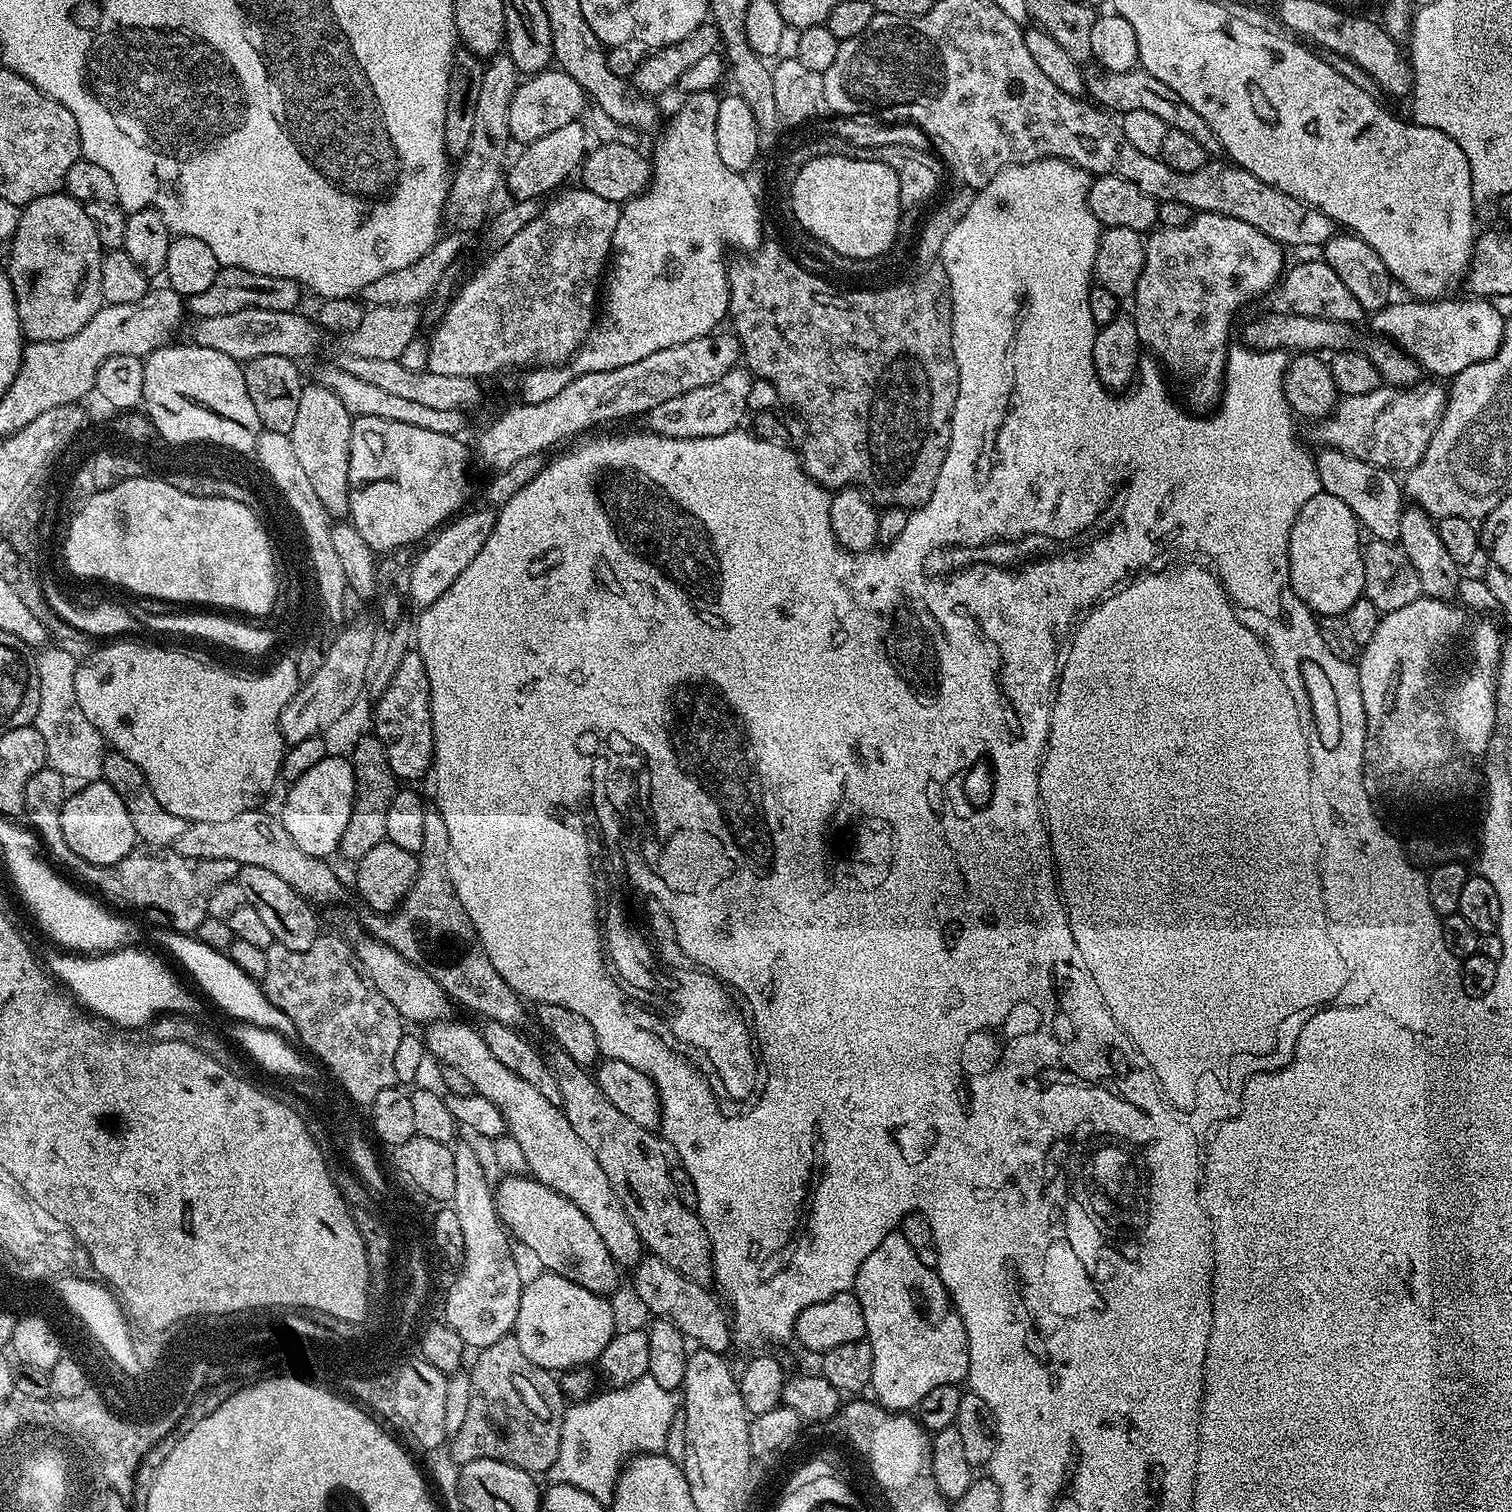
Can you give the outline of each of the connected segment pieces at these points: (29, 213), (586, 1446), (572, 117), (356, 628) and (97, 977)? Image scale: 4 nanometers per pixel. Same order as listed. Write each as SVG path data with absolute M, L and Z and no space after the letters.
M59 191L46 194L42 198L34 198L34 202L23 205L10 247L12 253L8 256L6 267L14 290L20 333L25 341L37 344L65 340L78 334L78 330L82 330L82 326L86 326L86 322L90 322L90 318L98 314L104 304L102 262L106 252L100 247L94 222L90 222L90 214L86 214L80 201Z
M650 1375L638 1378L630 1386L625 1388L614 1388L604 1390L604 1393L593 1395L591 1398L579 1402L572 1402L565 1407L564 1420L560 1423L560 1449L558 1456L554 1462L554 1466L550 1466L550 1470L546 1474L547 1479L553 1484L573 1484L578 1486L578 1490L586 1490L586 1494L590 1494L595 1500L608 1502L612 1499L612 1489L616 1487L616 1480L620 1477L622 1465L633 1454L660 1454L665 1451L664 1443L668 1440L668 1431L672 1428L672 1419L678 1416L678 1400L673 1393L662 1390L662 1386L658 1386L658 1382L654 1382L654 1378Z
M552 66L542 72L529 75L525 82L517 83L516 93L510 102L510 134L517 145L532 144L536 139L546 138L562 126L579 121L584 112L586 94L570 74Z
M349 623L349 628L344 628L336 637L334 635L331 637L330 643L323 649L322 655L319 657L322 666L318 669L318 674L314 674L314 678L303 681L290 698L290 702L282 710L280 715L280 733L284 735L285 745L297 744L302 742L302 738L310 738L311 736L327 733L327 728L334 727L355 706L360 692L362 696L362 693L365 691L366 666L369 666L370 652L374 648L378 632L377 629L372 629L368 624L358 623Z
M109 953L85 958L81 955L76 962L60 964L55 970L64 980L71 981L71 995L89 1013L104 1017L123 1029L136 1030L139 1024L147 1025L153 1019L152 1010L158 1006L158 1000L160 1006L176 1006L176 1014L180 1014L183 1008L188 1008L190 1001L185 999L176 984L169 980L164 968L148 956L131 955L119 958Z

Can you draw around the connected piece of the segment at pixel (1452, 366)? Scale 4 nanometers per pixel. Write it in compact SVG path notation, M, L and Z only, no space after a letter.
M1407 298L1408 300L1400 300L1397 302L1389 302L1384 308L1380 308L1377 312L1371 313L1370 320L1372 320L1372 332L1376 334L1383 334L1385 337L1391 339L1393 344L1396 344L1406 354L1410 354L1419 362L1421 369L1425 373L1433 372L1436 376L1445 376L1445 378L1451 378L1457 376L1462 370L1466 370L1466 366L1474 366L1478 362L1486 362L1491 356L1495 354L1500 348L1500 344L1503 342L1503 330L1505 316L1498 314L1494 310L1491 299L1488 298L1467 298L1468 300L1452 300L1456 298L1445 298L1443 300L1418 300L1415 298Z

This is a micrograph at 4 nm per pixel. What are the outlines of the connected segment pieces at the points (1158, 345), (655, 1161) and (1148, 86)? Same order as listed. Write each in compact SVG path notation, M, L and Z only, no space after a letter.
M1196 212L1191 222L1186 226L1178 226L1177 228L1157 227L1155 231L1147 237L1144 246L1142 274L1138 278L1135 293L1130 300L1130 303L1132 303L1130 315L1134 326L1138 326L1138 338L1140 339L1141 345L1143 345L1147 351L1149 348L1149 350L1153 352L1149 353L1151 353L1169 373L1172 371L1173 374L1184 383L1184 396L1188 399L1186 404L1189 409L1204 414L1217 407L1218 401L1224 391L1224 374L1228 367L1228 354L1230 351L1228 339L1232 336L1232 319L1235 318L1236 311L1238 311L1243 304L1248 304L1251 300L1258 299L1259 296L1270 291L1275 284L1277 287L1277 285L1281 283L1282 277L1286 271L1284 252L1285 249L1282 245L1271 240L1266 234L1262 234L1262 230L1254 230L1254 226L1250 226L1246 222L1238 222L1238 218L1230 218L1229 216L1214 214L1213 212Z
M553 1047L551 1051L545 1051L543 1058L556 1080L564 1116L570 1126L574 1126L574 1134L586 1142L606 1178L610 1178L614 1194L638 1230L641 1245L651 1255L666 1262L666 1266L674 1266L678 1274L699 1284L711 1285L714 1280L712 1243L699 1216L693 1209L682 1206L674 1194L670 1163L664 1157L665 1145L661 1137L655 1131L638 1126L638 1122L630 1122L622 1110L614 1107L585 1065L574 1062L574 1058L561 1048Z
M1139 66L1130 69L1129 72L1095 71L1087 73L1086 92L1099 107L1111 110L1116 114L1123 114L1130 110L1147 110L1148 113L1162 118L1162 122L1169 128L1183 130L1184 133L1190 134L1190 138L1202 142L1202 146L1209 154L1221 151L1218 138L1210 130L1210 126L1206 126L1202 114L1198 114L1198 110L1194 110L1194 106L1186 106L1186 102L1182 102L1180 95L1174 94L1174 90L1170 90L1170 86L1166 86L1166 82L1158 82L1158 78L1154 78L1154 74L1144 71Z

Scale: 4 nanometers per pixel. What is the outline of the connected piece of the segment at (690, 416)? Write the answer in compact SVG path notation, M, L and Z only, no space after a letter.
M737 366L730 369L718 382L710 382L710 386L702 386L698 390L690 390L670 402L663 402L646 415L647 427L660 436L675 440L690 438L714 438L727 432L735 432L741 427L744 416L749 415L748 399L753 375L747 367Z

